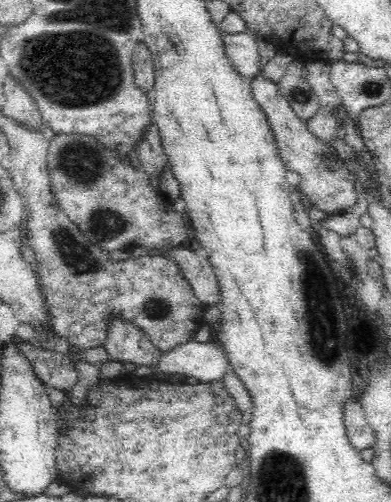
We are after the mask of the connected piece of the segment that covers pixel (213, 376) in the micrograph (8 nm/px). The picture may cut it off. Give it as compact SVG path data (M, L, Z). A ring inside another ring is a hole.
M191 340L161 353L153 376L184 374L197 378L200 383L210 383L221 381L228 367L228 358L220 345Z

